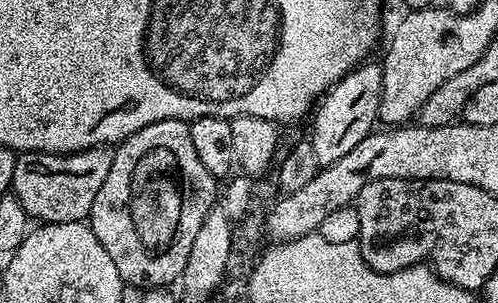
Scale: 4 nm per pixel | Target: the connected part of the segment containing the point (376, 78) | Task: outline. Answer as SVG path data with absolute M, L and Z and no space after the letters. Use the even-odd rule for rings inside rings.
M365 62L353 72L347 72L334 87L328 89L319 101L312 120L312 136L310 142L314 146L314 158L322 166L338 162L338 158L350 154L362 138L374 131L380 115L380 91L382 90L383 67L379 63ZM320 108L320 109L319 109ZM373 123L373 124L372 124Z

